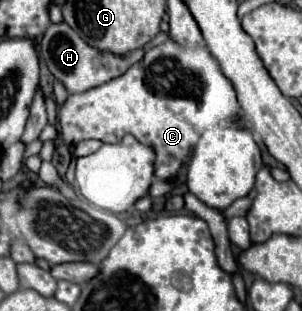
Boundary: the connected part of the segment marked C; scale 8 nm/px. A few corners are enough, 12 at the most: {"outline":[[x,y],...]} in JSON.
{"outline":[[206,44],[146,50],[58,110],[66,146],[154,150],[174,182],[202,130],[244,126]]}

